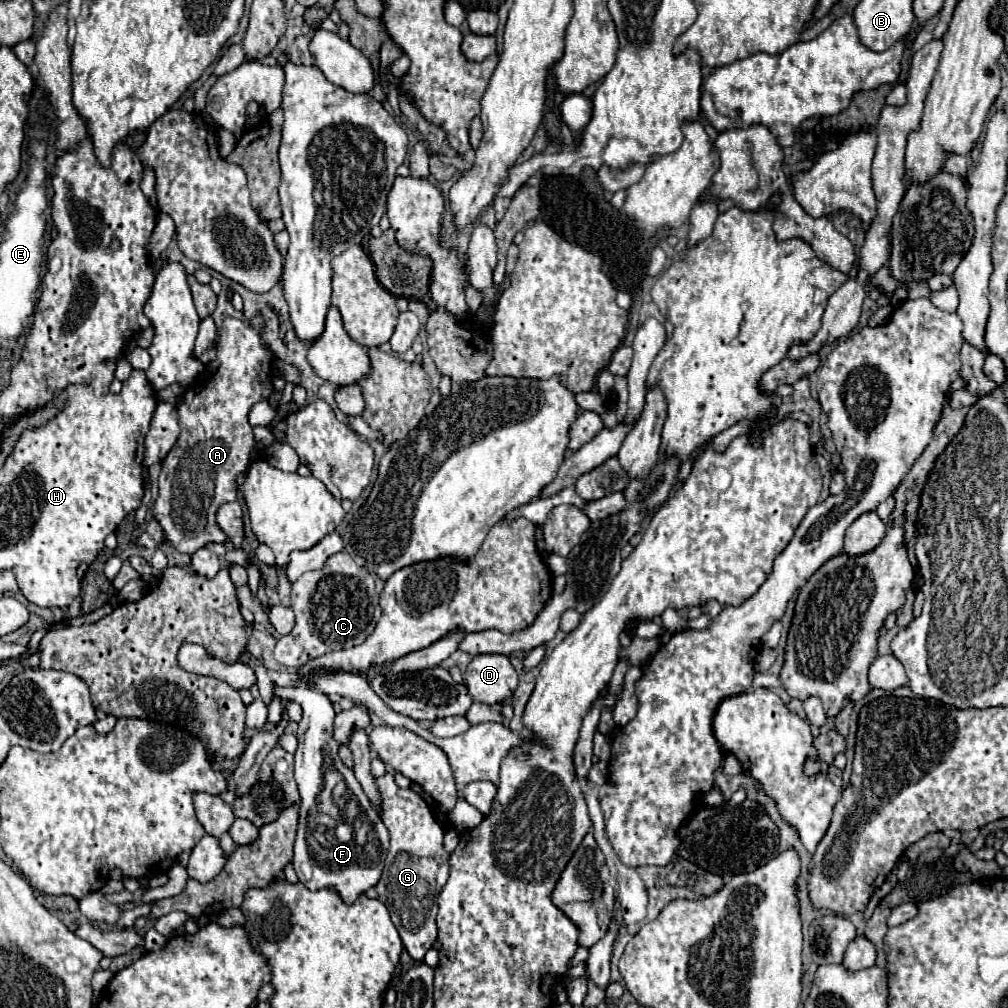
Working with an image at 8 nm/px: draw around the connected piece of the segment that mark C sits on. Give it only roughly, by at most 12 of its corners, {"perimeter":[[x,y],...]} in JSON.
{"perimeter":[[343,551],[291,585],[297,623],[273,657],[299,669],[361,645],[373,577]]}

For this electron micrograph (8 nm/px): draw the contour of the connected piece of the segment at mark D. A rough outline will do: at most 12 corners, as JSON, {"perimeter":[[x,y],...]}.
{"perimeter":[[475,655],[465,685],[473,701],[513,695],[517,671],[507,655]]}

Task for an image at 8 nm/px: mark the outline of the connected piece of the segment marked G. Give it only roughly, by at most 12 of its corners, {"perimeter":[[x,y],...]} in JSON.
{"perimeter":[[395,771],[377,779],[391,847],[375,889],[415,961],[437,941],[443,829]]}

